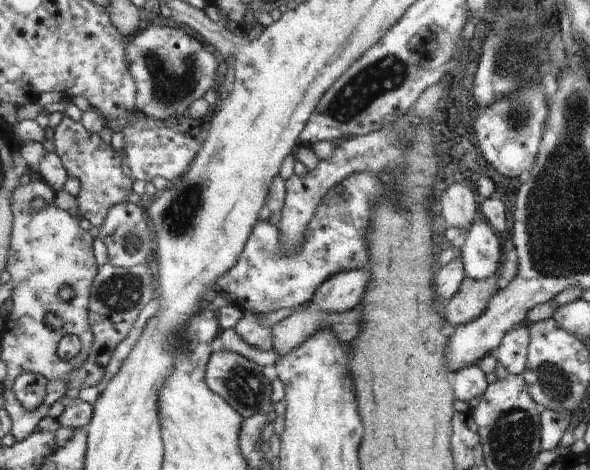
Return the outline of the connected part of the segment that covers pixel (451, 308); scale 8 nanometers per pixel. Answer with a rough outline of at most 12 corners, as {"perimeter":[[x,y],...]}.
{"perimeter":[[497,273],[461,281],[447,301],[445,319],[469,324],[501,289]]}

